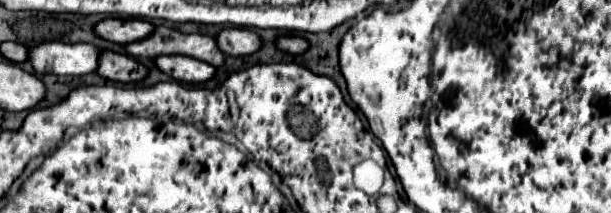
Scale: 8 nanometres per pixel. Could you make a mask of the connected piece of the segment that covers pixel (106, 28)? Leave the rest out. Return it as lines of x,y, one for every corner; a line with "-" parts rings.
105,19
97,25
99,37
119,45
147,39
153,31
155,31
155,25
145,19

